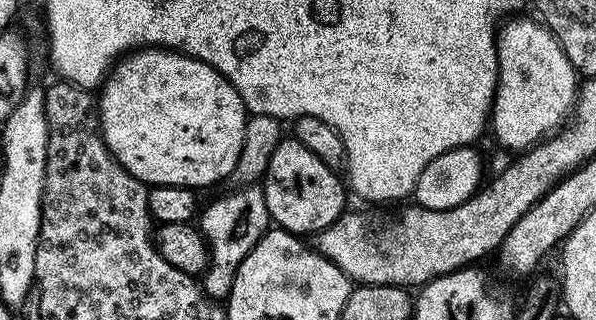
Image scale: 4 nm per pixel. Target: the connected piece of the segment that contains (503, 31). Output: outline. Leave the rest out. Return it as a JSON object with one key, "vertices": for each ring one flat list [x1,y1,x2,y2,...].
{"vertices":[[510,17,496,31,497,90,493,94,491,107,491,130,493,126,493,134,497,137,499,145,506,146,507,149,513,150,512,152,524,152,551,134,569,116,573,100,577,96,579,75,562,52,553,31,545,29,544,25,532,17,517,17]]}

